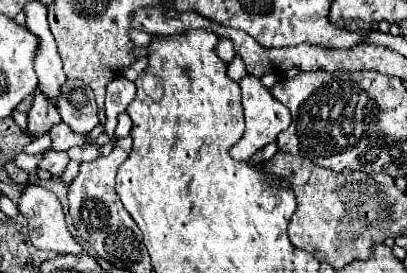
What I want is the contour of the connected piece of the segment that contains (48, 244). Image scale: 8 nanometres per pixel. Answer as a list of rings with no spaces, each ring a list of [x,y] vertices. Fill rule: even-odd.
[[[32,184],[28,188],[22,190],[22,196],[18,200],[18,210],[20,214],[28,220],[28,234],[30,234],[30,242],[38,248],[38,250],[52,250],[56,254],[80,254],[82,246],[76,244],[76,240],[72,238],[72,234],[66,228],[64,222],[64,212],[62,212],[62,204],[58,202],[56,194],[50,192],[48,188],[40,186],[40,184]]]

